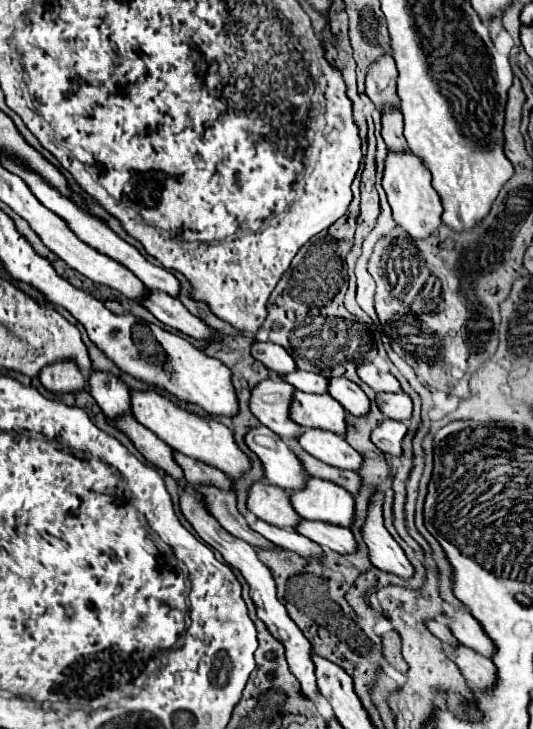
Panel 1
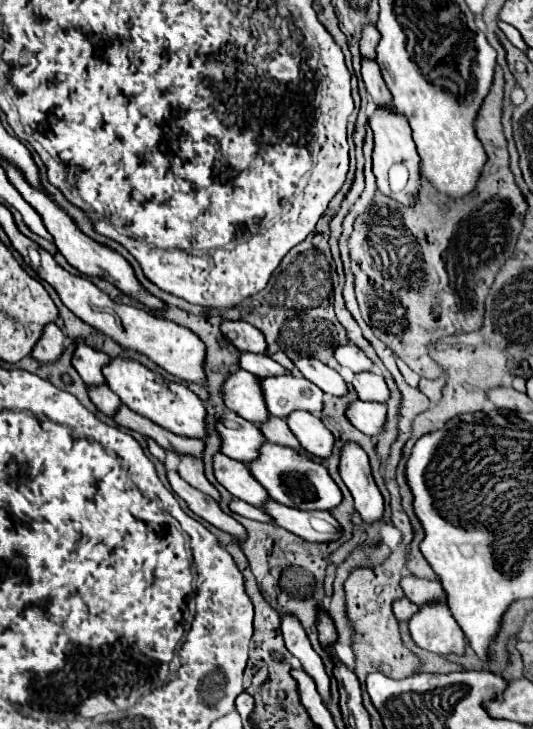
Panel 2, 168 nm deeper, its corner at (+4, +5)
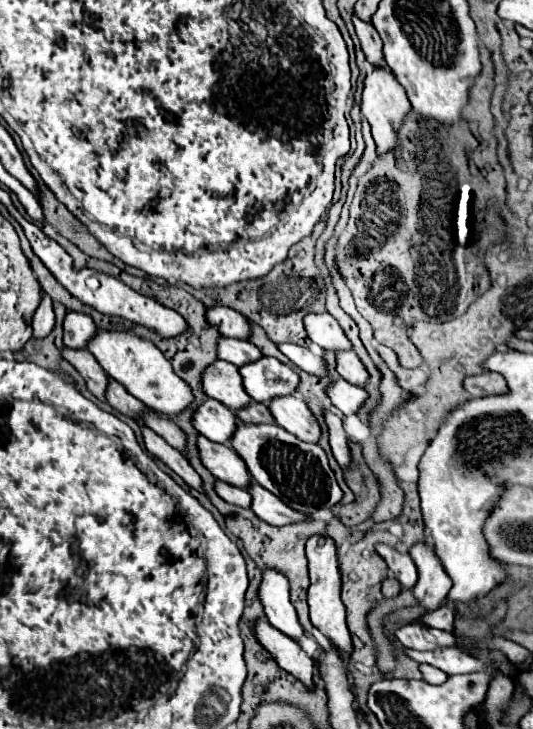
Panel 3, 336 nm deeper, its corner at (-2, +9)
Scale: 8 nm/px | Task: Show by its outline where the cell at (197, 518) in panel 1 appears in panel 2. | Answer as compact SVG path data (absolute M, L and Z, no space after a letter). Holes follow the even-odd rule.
M166 471L166 475L168 475L168 483L170 483L170 487L174 489L174 493L176 493L178 497L182 497L182 499L188 503L188 507L190 507L198 517L202 517L202 519L206 519L208 523L212 523L214 527L218 527L218 529L222 529L222 531L226 531L226 533L230 533L232 537L238 539L238 543L244 541L244 537L246 537L244 527L240 527L240 523L238 523L234 517L226 515L226 513L218 507L218 503L216 503L212 497L208 497L206 493L196 491L196 487L188 485L176 471Z

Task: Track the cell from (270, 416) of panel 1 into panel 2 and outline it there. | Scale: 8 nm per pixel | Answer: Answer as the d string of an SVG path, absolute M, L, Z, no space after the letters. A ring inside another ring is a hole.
M242 369L232 373L232 377L224 381L224 405L256 425L268 419L268 409L264 405L258 377Z

